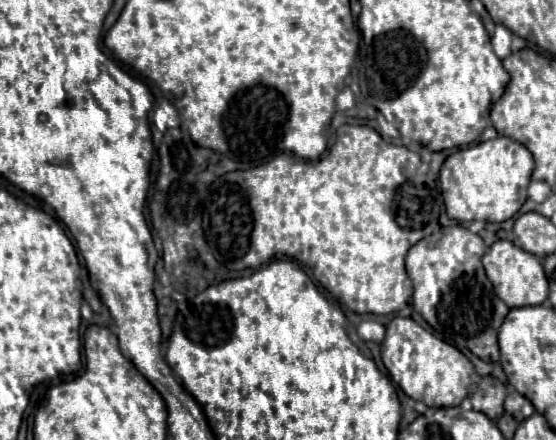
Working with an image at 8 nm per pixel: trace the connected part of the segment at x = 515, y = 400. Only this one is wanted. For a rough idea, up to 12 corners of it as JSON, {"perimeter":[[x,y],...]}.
{"perimeter":[[510,392],[504,408],[518,422],[534,414],[530,400]]}

